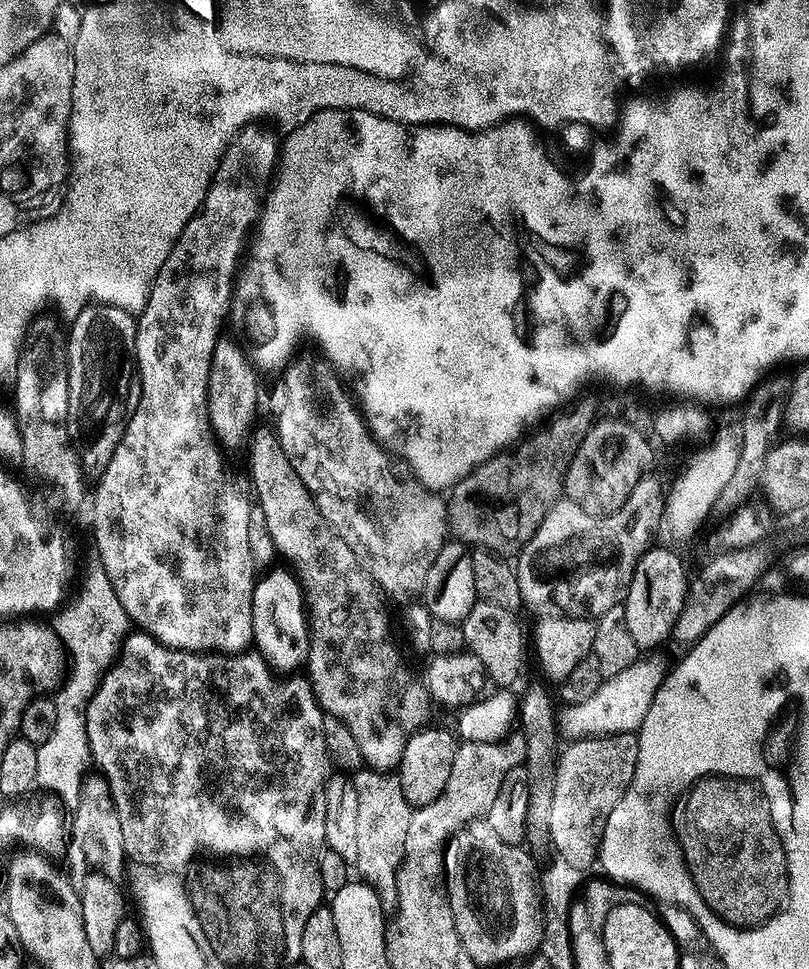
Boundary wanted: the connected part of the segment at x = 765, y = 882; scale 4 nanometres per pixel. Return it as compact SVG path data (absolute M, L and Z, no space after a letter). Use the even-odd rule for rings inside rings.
M705 776L697 780L683 797L674 831L698 894L719 920L739 930L755 929L784 907L788 899L786 850L772 821L768 800L755 784L730 776Z

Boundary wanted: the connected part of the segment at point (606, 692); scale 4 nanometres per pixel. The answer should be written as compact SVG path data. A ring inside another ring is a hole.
M636 661L617 677L601 681L593 697L586 698L585 702L565 705L557 715L559 733L575 740L639 731L642 722L648 719L650 702L663 680L661 673L652 672L651 666L644 663Z

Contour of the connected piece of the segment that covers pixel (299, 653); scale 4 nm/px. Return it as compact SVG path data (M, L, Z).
M272 566L264 577L252 585L252 639L259 652L273 669L282 674L292 674L305 667L308 659L310 625L304 590L300 581L287 567Z

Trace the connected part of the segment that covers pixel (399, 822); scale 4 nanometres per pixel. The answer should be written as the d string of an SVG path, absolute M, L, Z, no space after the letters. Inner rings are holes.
M360 768L353 773L352 785L358 793L357 801L357 857L354 865L357 875L366 881L379 896L386 916L399 911L399 890L397 876L404 860L407 827L413 808L402 794L397 775L378 772L375 769Z

